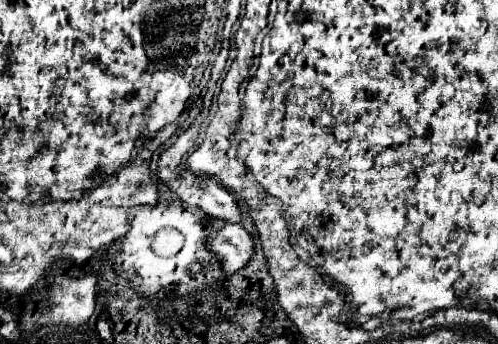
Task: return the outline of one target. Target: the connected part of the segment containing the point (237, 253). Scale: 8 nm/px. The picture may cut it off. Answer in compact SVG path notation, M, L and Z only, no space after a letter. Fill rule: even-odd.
M226 223L216 237L208 239L208 249L222 255L224 273L234 275L244 269L254 257L254 239L252 235L238 223Z

